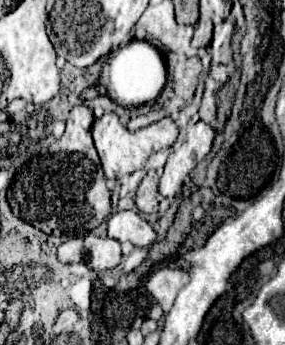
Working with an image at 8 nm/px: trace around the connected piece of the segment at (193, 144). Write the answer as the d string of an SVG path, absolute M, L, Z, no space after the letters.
M204 121L186 127L184 141L172 149L164 167L164 175L160 177L162 197L172 199L180 191L186 175L210 153L214 135L214 129Z

